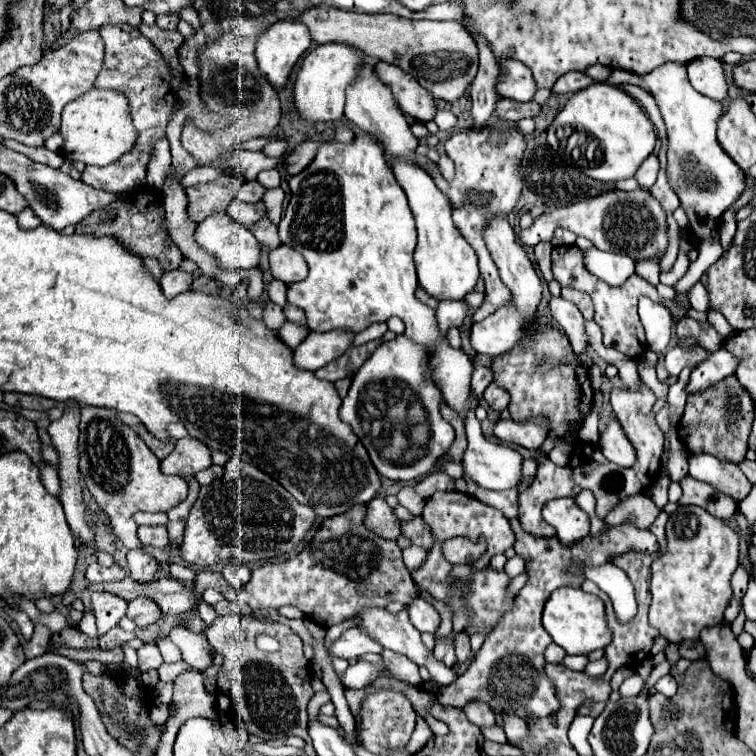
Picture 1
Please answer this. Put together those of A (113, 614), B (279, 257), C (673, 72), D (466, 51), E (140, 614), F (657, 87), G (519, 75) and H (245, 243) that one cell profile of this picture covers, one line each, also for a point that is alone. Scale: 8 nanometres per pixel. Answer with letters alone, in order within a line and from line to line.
A
B
C F
D
E
G
H

